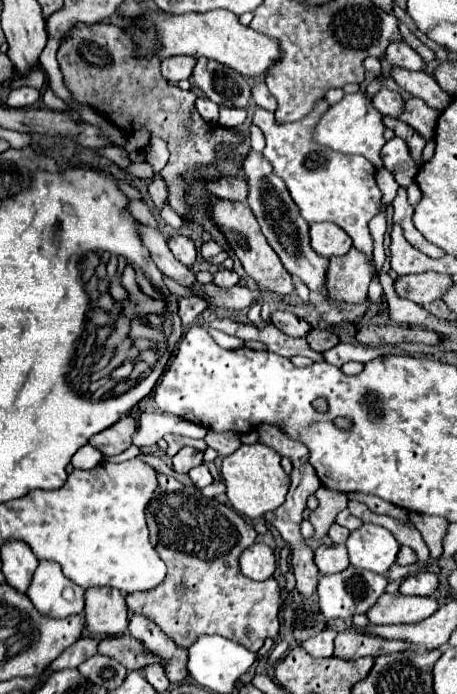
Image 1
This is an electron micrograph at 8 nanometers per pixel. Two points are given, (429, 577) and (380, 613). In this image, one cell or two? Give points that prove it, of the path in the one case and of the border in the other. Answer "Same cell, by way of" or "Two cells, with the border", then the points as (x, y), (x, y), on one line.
Two cells, with the border (399, 593), (404, 594), (405, 596), (414, 597), (427, 597), (434, 595)

